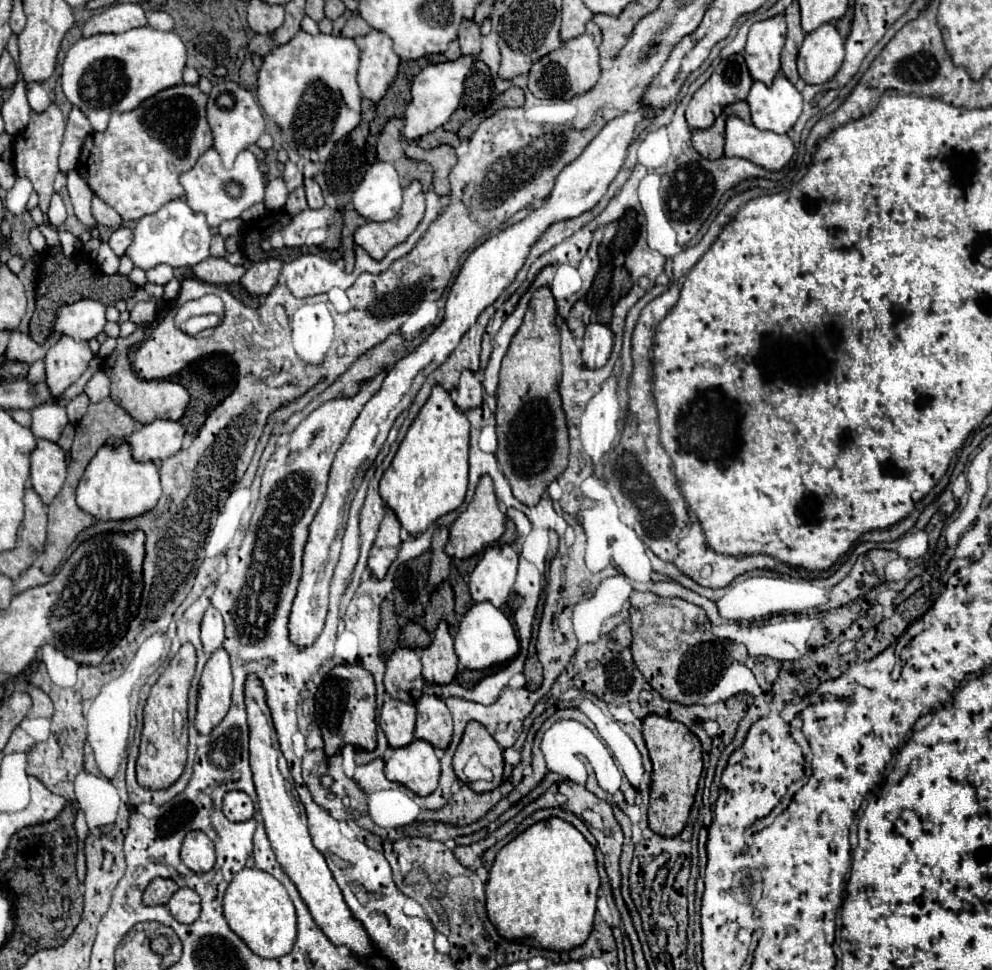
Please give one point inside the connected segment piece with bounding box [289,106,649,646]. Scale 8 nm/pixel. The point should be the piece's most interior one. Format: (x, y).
(490, 268)

